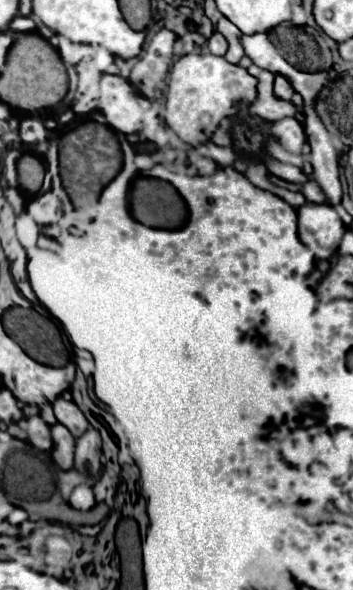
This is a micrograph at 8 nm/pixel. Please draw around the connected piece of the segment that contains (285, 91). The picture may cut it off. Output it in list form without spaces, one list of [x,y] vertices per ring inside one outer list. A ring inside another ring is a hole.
[[[276,76],[276,80],[274,80],[274,94],[278,94],[280,98],[284,98],[284,100],[292,100],[292,96],[294,96],[294,86],[290,84],[290,80],[288,78],[284,78],[284,76]]]

